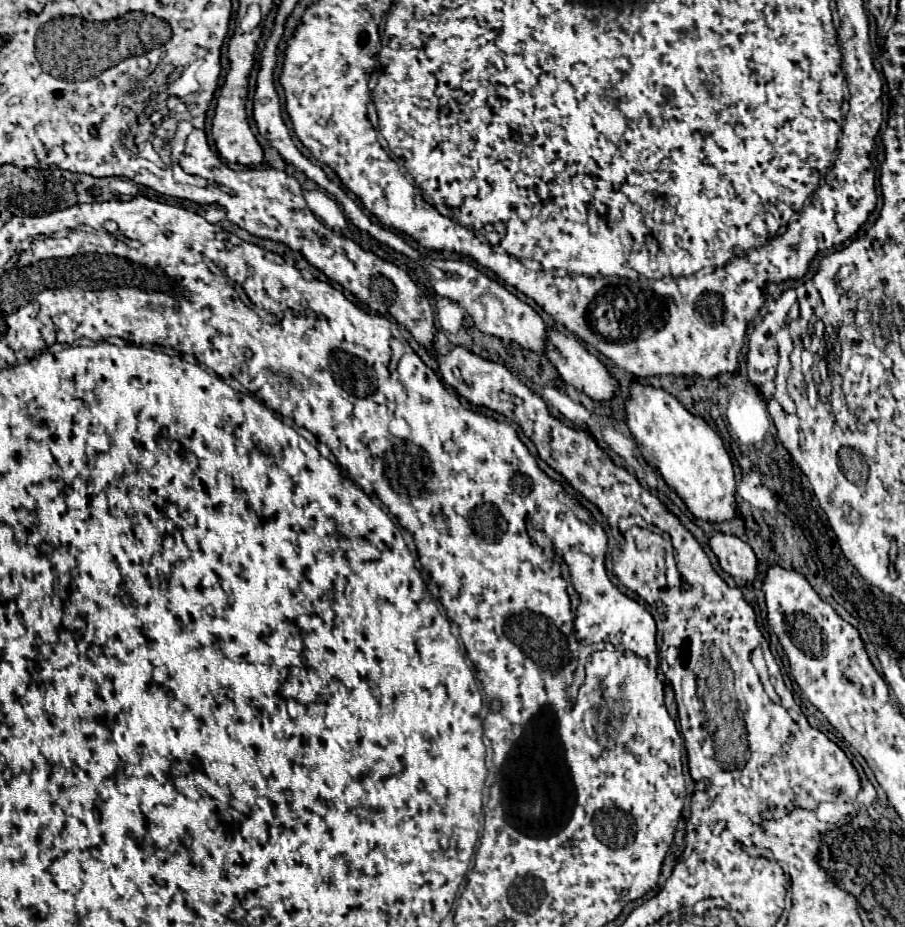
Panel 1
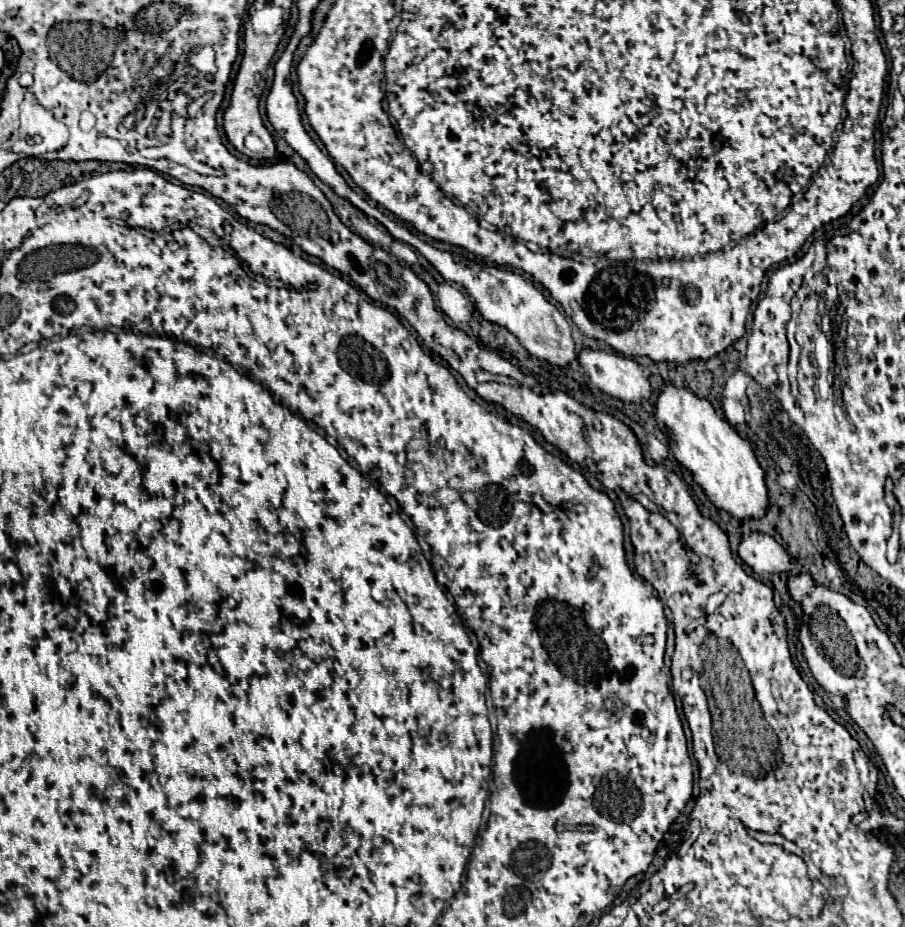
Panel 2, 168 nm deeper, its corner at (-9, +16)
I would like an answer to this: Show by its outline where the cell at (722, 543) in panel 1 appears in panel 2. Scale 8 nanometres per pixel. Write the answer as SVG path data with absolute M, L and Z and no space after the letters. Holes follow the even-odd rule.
M752 532L746 540L740 542L738 554L758 574L782 574L790 572L792 568L790 554L768 534Z

